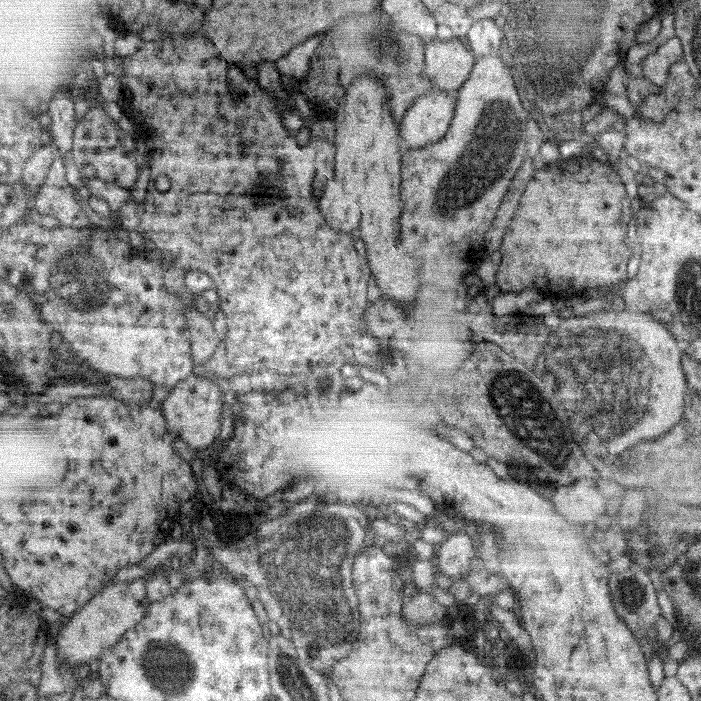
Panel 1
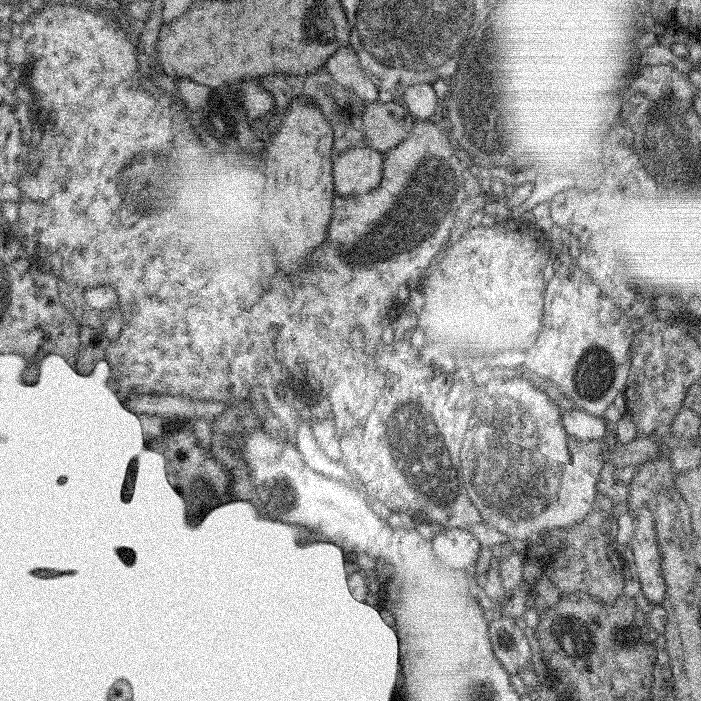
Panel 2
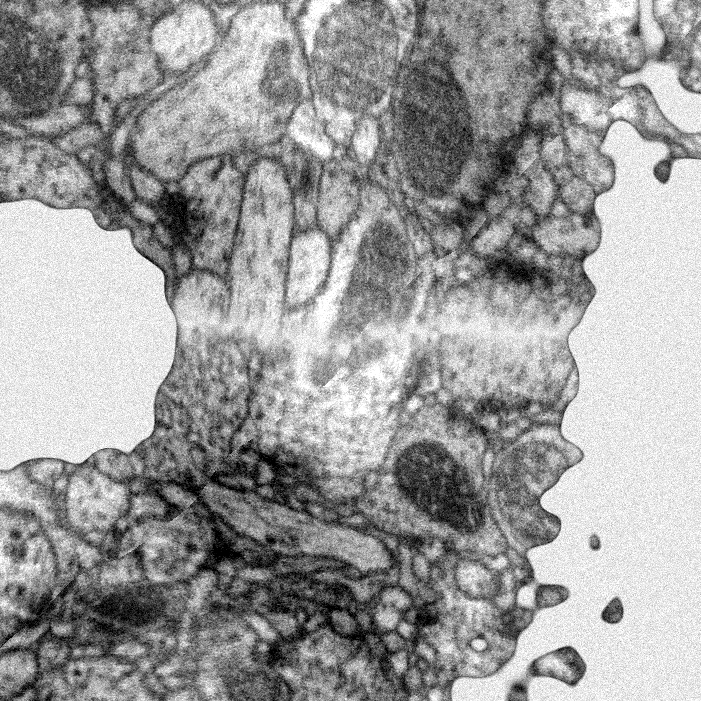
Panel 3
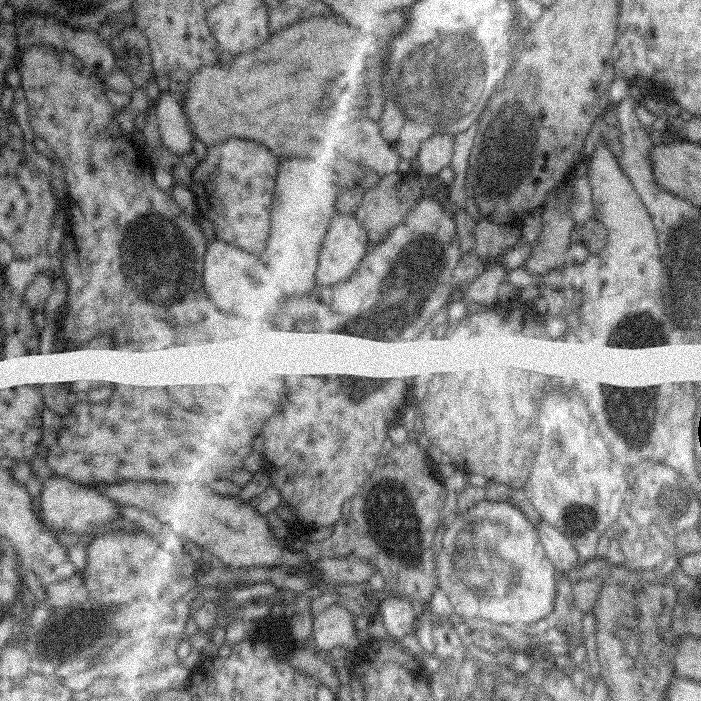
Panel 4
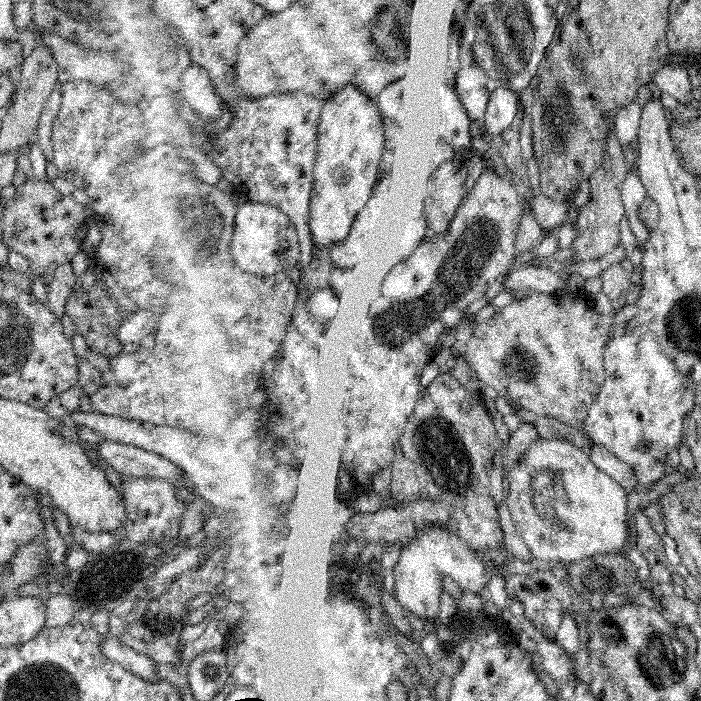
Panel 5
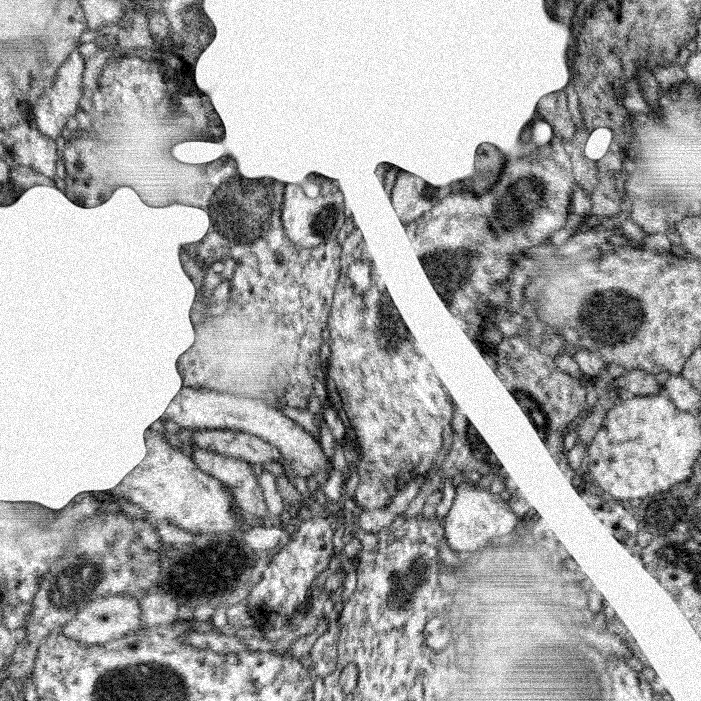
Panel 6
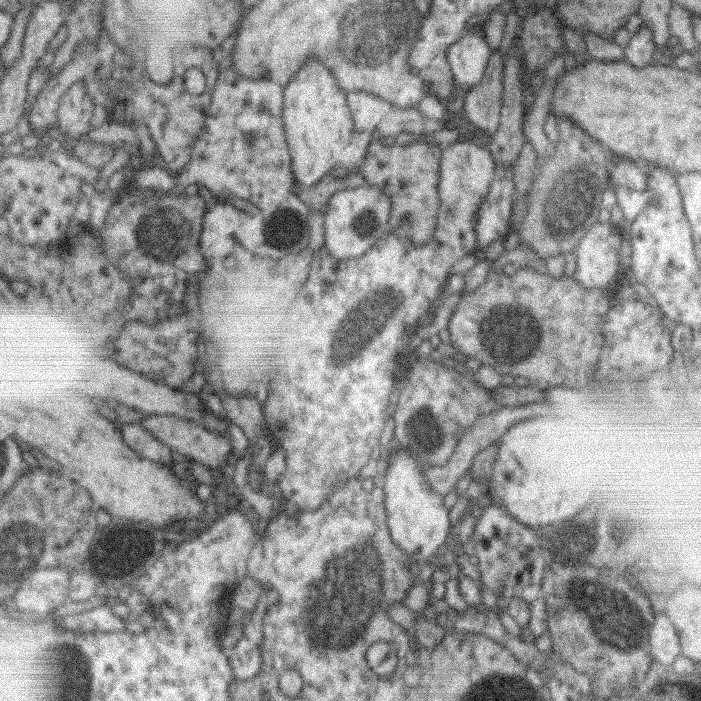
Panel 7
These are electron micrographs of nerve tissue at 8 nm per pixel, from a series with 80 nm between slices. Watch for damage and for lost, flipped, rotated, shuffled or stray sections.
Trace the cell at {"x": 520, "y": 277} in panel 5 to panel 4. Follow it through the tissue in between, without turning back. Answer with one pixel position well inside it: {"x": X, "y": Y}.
{"x": 484, "y": 290}

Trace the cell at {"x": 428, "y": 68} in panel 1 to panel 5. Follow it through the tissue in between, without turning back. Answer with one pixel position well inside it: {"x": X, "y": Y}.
{"x": 452, "y": 180}

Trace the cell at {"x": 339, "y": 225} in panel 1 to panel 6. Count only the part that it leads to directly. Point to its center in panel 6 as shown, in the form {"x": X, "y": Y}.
{"x": 312, "y": 214}

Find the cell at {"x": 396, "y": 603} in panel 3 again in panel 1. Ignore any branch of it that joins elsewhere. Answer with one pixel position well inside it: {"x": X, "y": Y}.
{"x": 455, "y": 555}

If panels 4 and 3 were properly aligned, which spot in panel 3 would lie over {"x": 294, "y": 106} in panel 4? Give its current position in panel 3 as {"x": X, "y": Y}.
{"x": 251, "y": 88}

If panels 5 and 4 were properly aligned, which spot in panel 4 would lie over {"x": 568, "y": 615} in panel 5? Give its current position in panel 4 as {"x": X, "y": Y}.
{"x": 470, "y": 670}

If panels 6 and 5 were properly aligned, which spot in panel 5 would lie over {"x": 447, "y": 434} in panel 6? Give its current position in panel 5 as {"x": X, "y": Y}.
{"x": 402, "y": 439}

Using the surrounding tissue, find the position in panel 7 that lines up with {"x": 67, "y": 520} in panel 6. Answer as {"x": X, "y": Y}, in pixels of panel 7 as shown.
{"x": 12, "y": 489}

